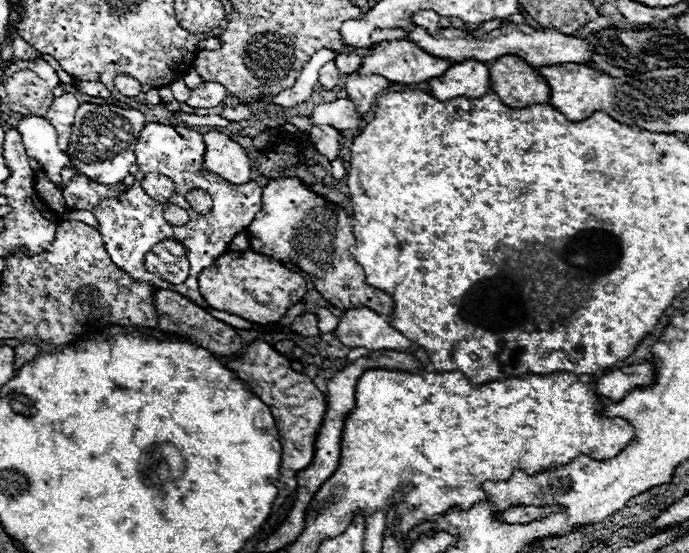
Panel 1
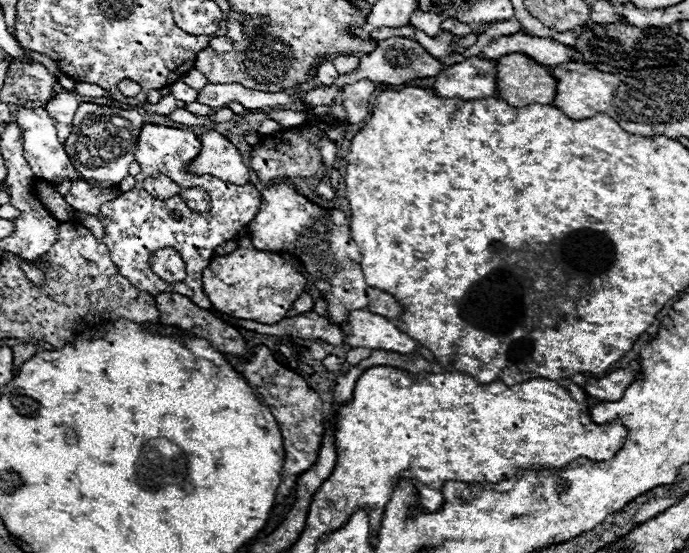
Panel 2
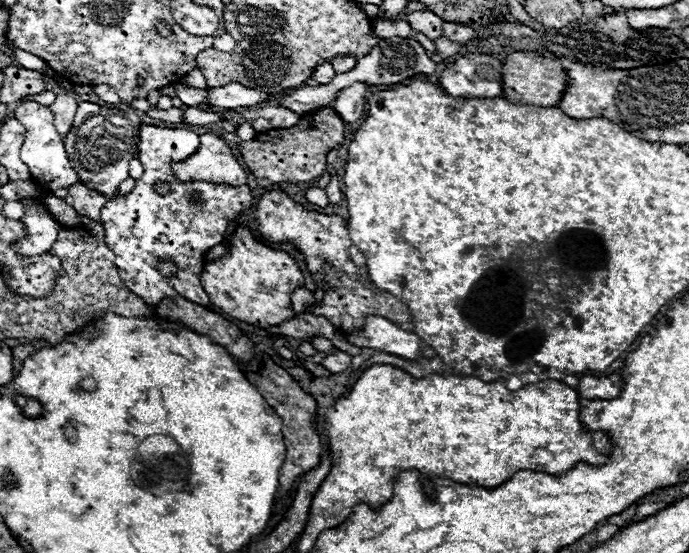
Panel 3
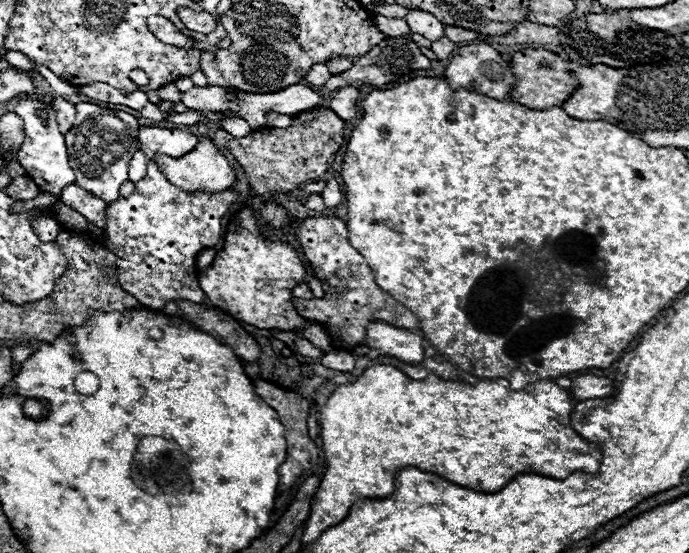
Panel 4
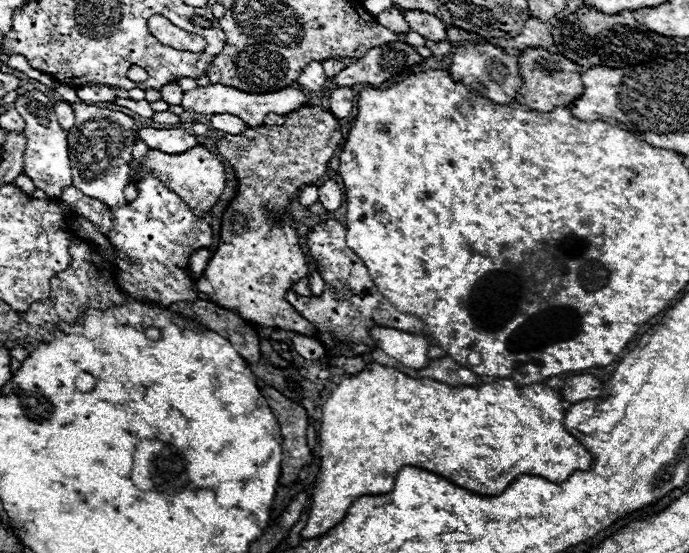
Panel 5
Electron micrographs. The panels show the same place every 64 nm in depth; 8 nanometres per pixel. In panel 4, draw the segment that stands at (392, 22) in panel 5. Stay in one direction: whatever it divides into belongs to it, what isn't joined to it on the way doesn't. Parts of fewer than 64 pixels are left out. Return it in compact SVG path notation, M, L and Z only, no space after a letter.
M374 16L376 28L386 32L388 36L404 36L410 34L408 24L402 18L386 18L386 16Z

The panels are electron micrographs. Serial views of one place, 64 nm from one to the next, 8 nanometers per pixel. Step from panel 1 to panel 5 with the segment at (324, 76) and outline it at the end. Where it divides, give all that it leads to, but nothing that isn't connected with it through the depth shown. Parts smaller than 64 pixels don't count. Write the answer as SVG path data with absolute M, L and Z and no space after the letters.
M312 62L304 68L304 72L300 72L296 84L300 88L304 88L306 92L320 92L326 86L326 76L324 76L324 68L320 62Z

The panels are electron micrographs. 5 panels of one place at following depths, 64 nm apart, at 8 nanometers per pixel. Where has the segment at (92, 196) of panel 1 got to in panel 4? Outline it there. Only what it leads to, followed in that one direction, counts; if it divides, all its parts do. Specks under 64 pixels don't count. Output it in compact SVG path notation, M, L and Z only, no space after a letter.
M72 184L72 188L64 188L64 192L60 194L60 200L68 204L70 208L74 208L76 212L80 212L100 230L106 228L106 202L104 200L92 196L90 192L82 190L76 184Z

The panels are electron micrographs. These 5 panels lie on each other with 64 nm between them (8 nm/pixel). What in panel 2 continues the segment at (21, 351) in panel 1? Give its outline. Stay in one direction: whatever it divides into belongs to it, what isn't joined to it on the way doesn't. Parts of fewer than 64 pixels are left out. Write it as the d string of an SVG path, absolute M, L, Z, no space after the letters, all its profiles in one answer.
M18 344L18 346L12 348L12 352L14 352L14 370L18 370L18 366L22 362L30 360L38 350L36 350L34 344Z

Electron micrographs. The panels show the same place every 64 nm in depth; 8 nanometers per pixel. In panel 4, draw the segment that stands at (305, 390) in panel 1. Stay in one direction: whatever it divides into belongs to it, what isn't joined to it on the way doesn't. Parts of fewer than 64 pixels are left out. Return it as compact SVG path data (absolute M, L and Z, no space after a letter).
M254 380L254 388L256 388L256 394L262 396L262 400L276 410L278 414L278 420L282 422L284 426L284 438L286 438L286 460L284 464L280 466L280 488L288 488L296 482L296 478L308 470L308 468L314 468L318 464L318 448L316 444L310 440L308 436L308 426L306 426L306 420L308 420L308 412L310 412L310 406L308 402L298 396L298 394L292 394L292 392L286 392L282 390L280 386L272 384L272 382L262 382L262 380Z

